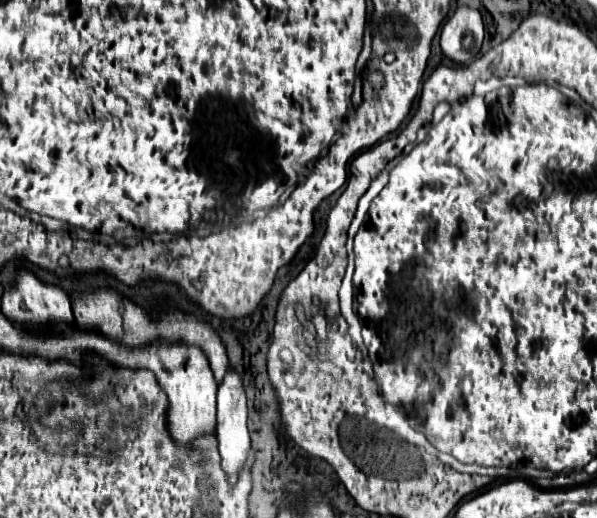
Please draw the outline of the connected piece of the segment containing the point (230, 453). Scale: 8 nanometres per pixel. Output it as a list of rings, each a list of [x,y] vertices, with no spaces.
[[[234,370],[226,372],[226,378],[222,386],[218,388],[218,426],[216,426],[216,436],[218,436],[218,452],[220,452],[220,464],[222,470],[226,472],[226,480],[232,486],[248,458],[250,450],[250,434],[248,434],[248,424],[246,424],[246,396],[244,388],[240,382],[240,376]]]

